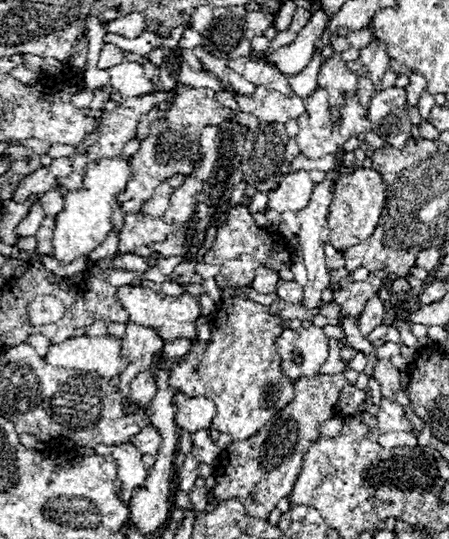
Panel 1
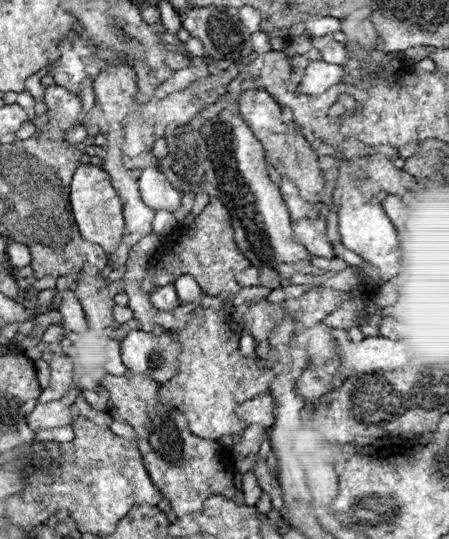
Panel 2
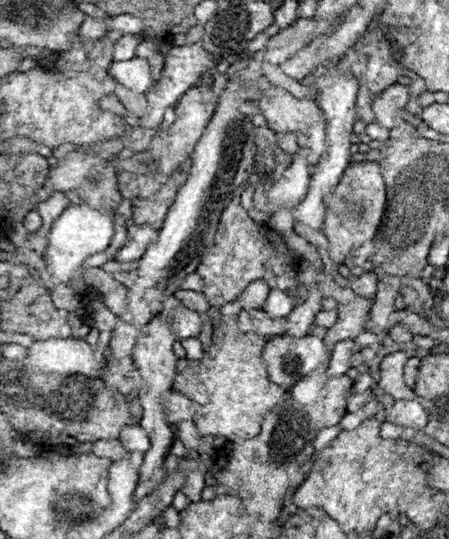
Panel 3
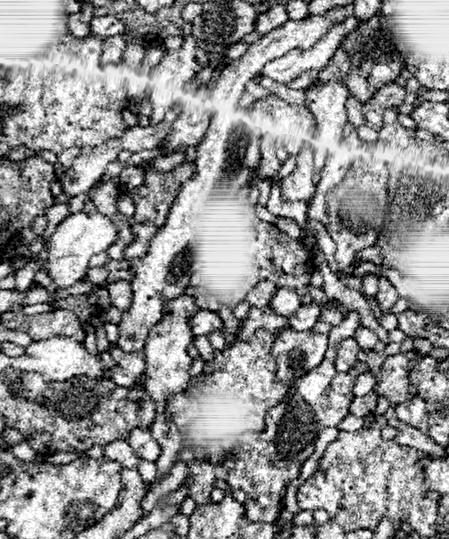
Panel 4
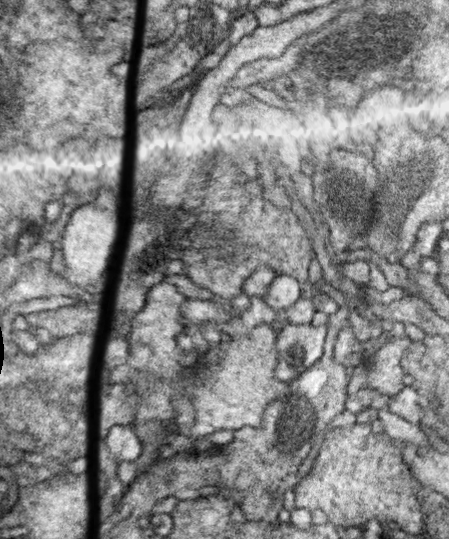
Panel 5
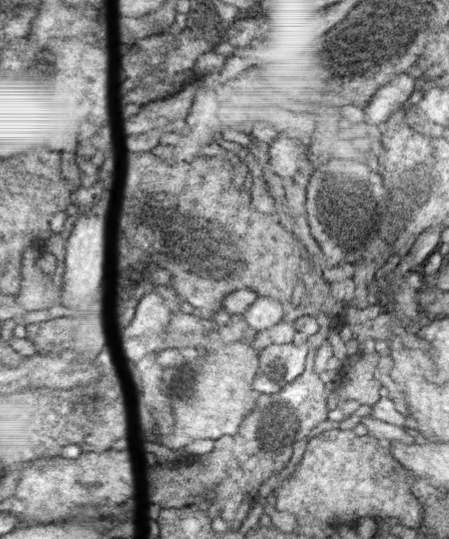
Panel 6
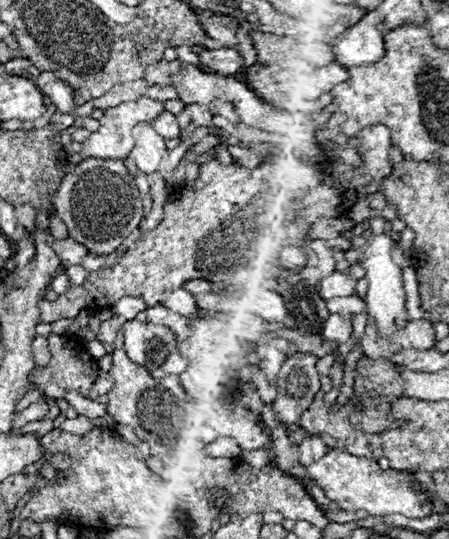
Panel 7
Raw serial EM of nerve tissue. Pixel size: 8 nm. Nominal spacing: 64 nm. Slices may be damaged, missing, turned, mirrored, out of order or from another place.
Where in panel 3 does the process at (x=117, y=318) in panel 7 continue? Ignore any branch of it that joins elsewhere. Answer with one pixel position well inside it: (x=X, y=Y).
(x=339, y=364)

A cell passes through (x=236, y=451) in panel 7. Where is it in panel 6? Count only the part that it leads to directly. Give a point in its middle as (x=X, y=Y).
(x=199, y=448)

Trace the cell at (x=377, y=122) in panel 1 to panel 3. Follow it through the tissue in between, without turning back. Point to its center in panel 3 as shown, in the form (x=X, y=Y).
(x=386, y=108)

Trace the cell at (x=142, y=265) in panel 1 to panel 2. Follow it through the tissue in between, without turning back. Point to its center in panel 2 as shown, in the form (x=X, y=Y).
(x=337, y=265)

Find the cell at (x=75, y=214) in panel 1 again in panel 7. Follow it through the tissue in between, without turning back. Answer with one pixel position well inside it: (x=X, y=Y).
(x=385, y=301)

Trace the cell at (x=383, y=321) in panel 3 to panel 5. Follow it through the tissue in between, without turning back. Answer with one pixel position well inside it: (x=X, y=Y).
(x=377, y=280)

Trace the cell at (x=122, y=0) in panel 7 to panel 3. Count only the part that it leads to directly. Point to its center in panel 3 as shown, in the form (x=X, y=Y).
(x=307, y=8)

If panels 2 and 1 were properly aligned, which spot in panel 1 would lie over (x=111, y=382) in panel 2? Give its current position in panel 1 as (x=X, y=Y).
(x=337, y=381)

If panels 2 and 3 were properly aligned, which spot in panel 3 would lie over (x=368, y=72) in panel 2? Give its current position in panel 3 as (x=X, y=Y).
(x=87, y=71)

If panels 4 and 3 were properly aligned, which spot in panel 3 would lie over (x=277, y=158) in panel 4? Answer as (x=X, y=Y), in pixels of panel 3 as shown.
(x=271, y=154)

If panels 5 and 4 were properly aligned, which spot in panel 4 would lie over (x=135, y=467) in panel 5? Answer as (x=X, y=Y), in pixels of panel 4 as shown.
(x=156, y=468)

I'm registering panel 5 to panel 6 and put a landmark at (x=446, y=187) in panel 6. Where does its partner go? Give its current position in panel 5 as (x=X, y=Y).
(x=440, y=181)

